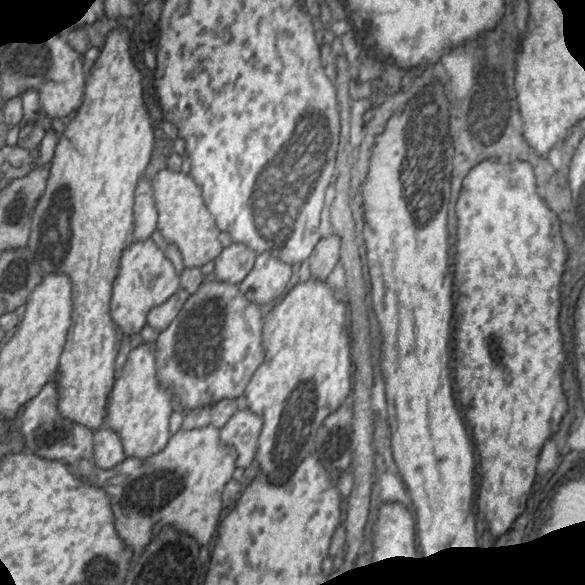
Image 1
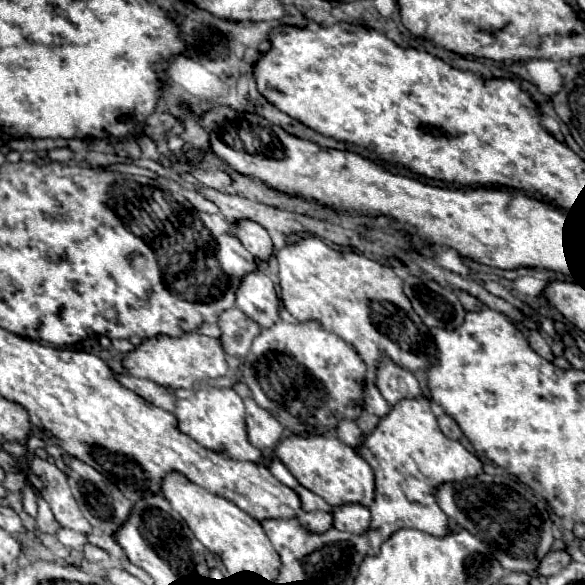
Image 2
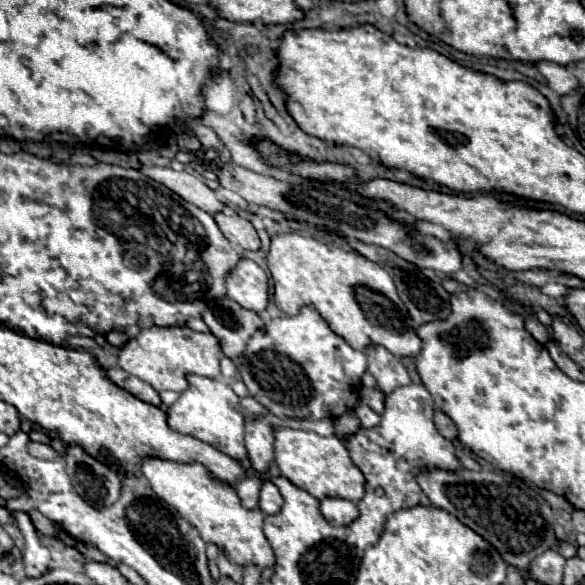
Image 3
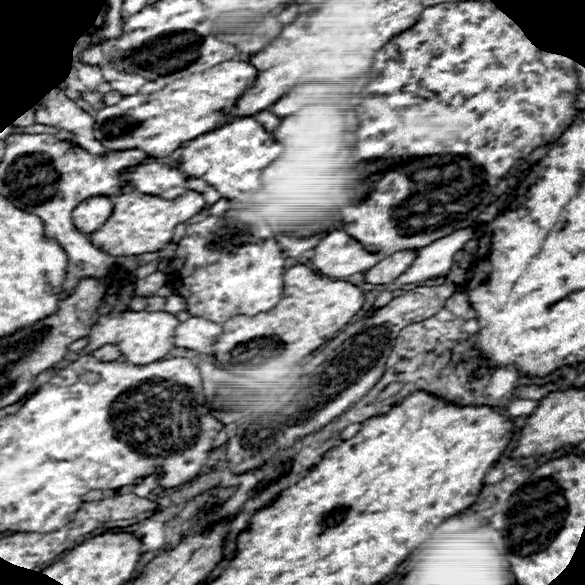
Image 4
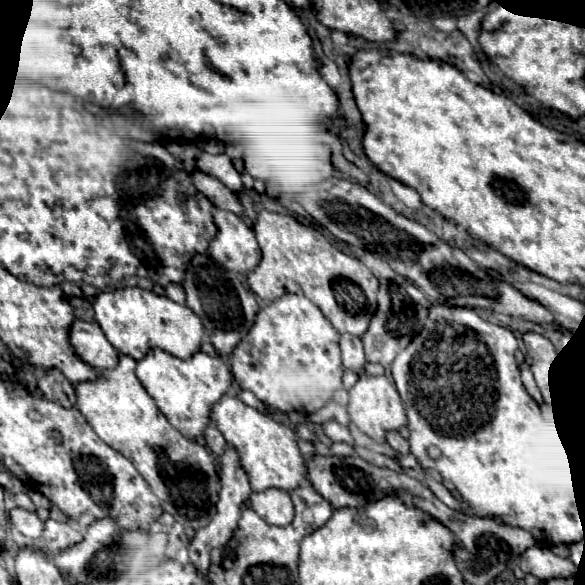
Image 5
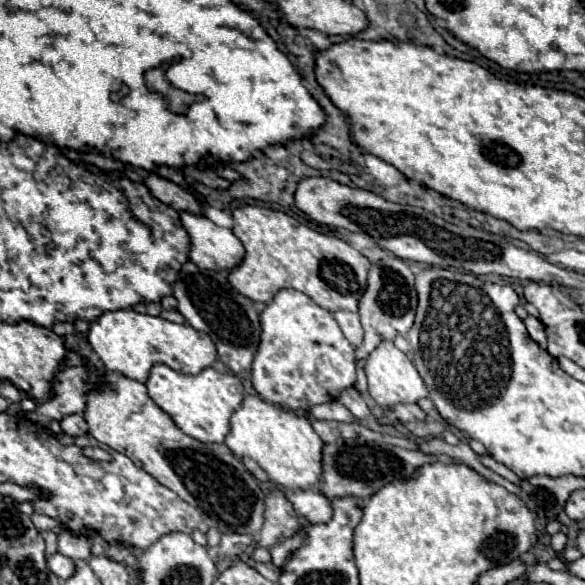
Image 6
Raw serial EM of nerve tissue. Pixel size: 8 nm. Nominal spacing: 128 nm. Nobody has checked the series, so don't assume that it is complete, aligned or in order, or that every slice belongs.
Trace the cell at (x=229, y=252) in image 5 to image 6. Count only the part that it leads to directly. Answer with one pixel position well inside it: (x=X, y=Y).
(x=212, y=248)

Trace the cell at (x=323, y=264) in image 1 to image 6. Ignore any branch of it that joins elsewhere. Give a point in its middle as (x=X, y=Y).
(x=169, y=194)

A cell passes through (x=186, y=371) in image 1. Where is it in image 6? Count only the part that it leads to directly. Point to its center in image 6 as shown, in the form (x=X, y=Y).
(x=304, y=361)

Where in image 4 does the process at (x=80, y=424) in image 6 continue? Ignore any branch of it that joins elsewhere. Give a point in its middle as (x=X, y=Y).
(x=249, y=32)

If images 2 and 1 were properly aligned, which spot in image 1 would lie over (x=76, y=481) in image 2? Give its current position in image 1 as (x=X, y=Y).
(x=35, y=166)

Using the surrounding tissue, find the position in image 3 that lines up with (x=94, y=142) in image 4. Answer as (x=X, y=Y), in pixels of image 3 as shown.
(x=262, y=540)

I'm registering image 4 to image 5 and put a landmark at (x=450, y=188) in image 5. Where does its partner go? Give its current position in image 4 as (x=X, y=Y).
(x=341, y=475)

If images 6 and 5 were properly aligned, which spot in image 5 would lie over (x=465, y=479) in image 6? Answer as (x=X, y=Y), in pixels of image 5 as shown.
(x=425, y=509)

